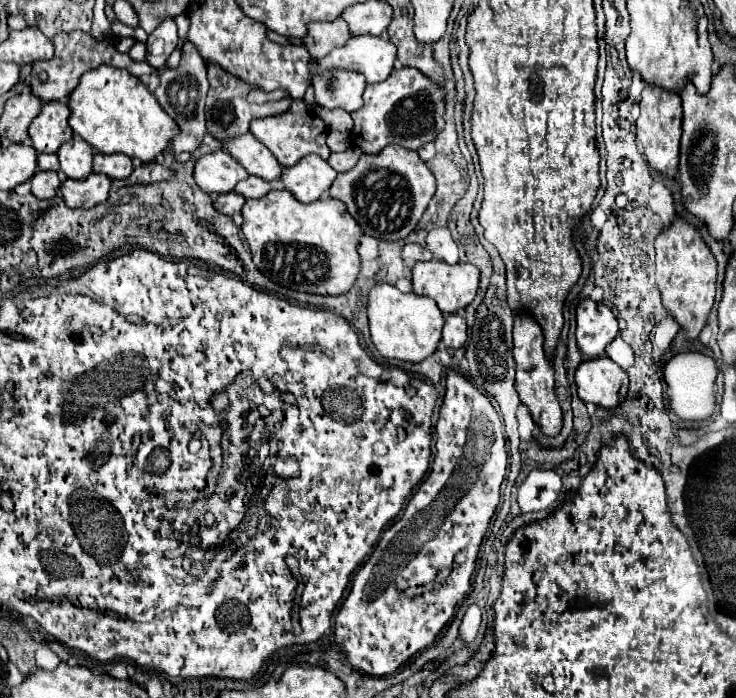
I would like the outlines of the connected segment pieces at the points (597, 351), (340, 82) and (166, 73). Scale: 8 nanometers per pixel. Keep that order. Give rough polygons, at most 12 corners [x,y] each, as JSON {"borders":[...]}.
{"borders":[[[593,300],[577,306],[577,346],[605,356],[619,336],[611,308]],[[313,74],[315,102],[347,112],[363,106],[365,76]],[[175,16],[185,41],[175,70],[159,72],[155,98],[179,124],[175,152],[193,152],[205,130],[207,68],[187,40]]]}

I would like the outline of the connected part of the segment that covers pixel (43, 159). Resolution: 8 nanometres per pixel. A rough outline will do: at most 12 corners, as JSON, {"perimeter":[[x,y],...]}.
{"perimeter":[[39,154],[41,170],[59,172],[57,154]]}

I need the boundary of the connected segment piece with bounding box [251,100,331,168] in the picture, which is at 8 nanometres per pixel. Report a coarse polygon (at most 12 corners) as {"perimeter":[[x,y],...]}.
{"perimeter":[[303,102],[251,122],[281,166],[329,158],[327,126]]}

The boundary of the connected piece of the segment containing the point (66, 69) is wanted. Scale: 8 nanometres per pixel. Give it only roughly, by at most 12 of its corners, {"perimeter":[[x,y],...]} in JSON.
{"perimeter":[[53,36],[55,56],[35,62],[31,92],[65,100],[101,64],[133,76],[157,74],[119,52],[115,38]]}

